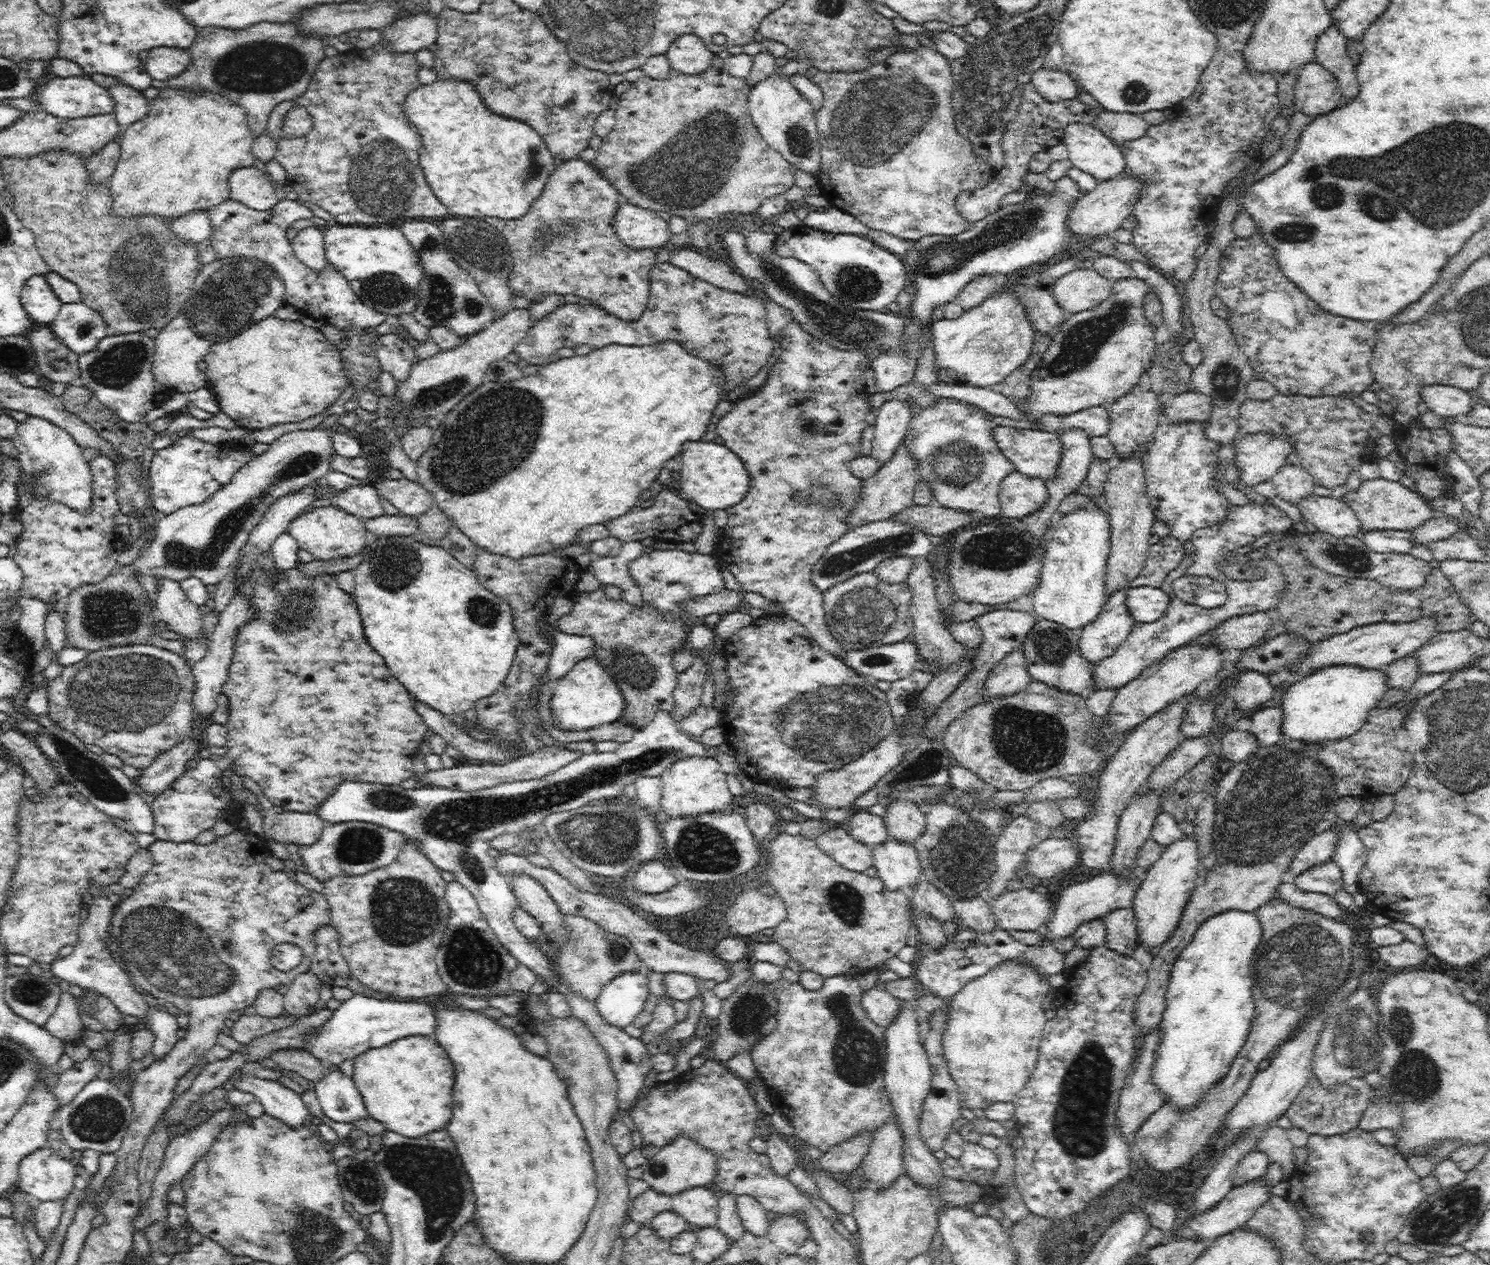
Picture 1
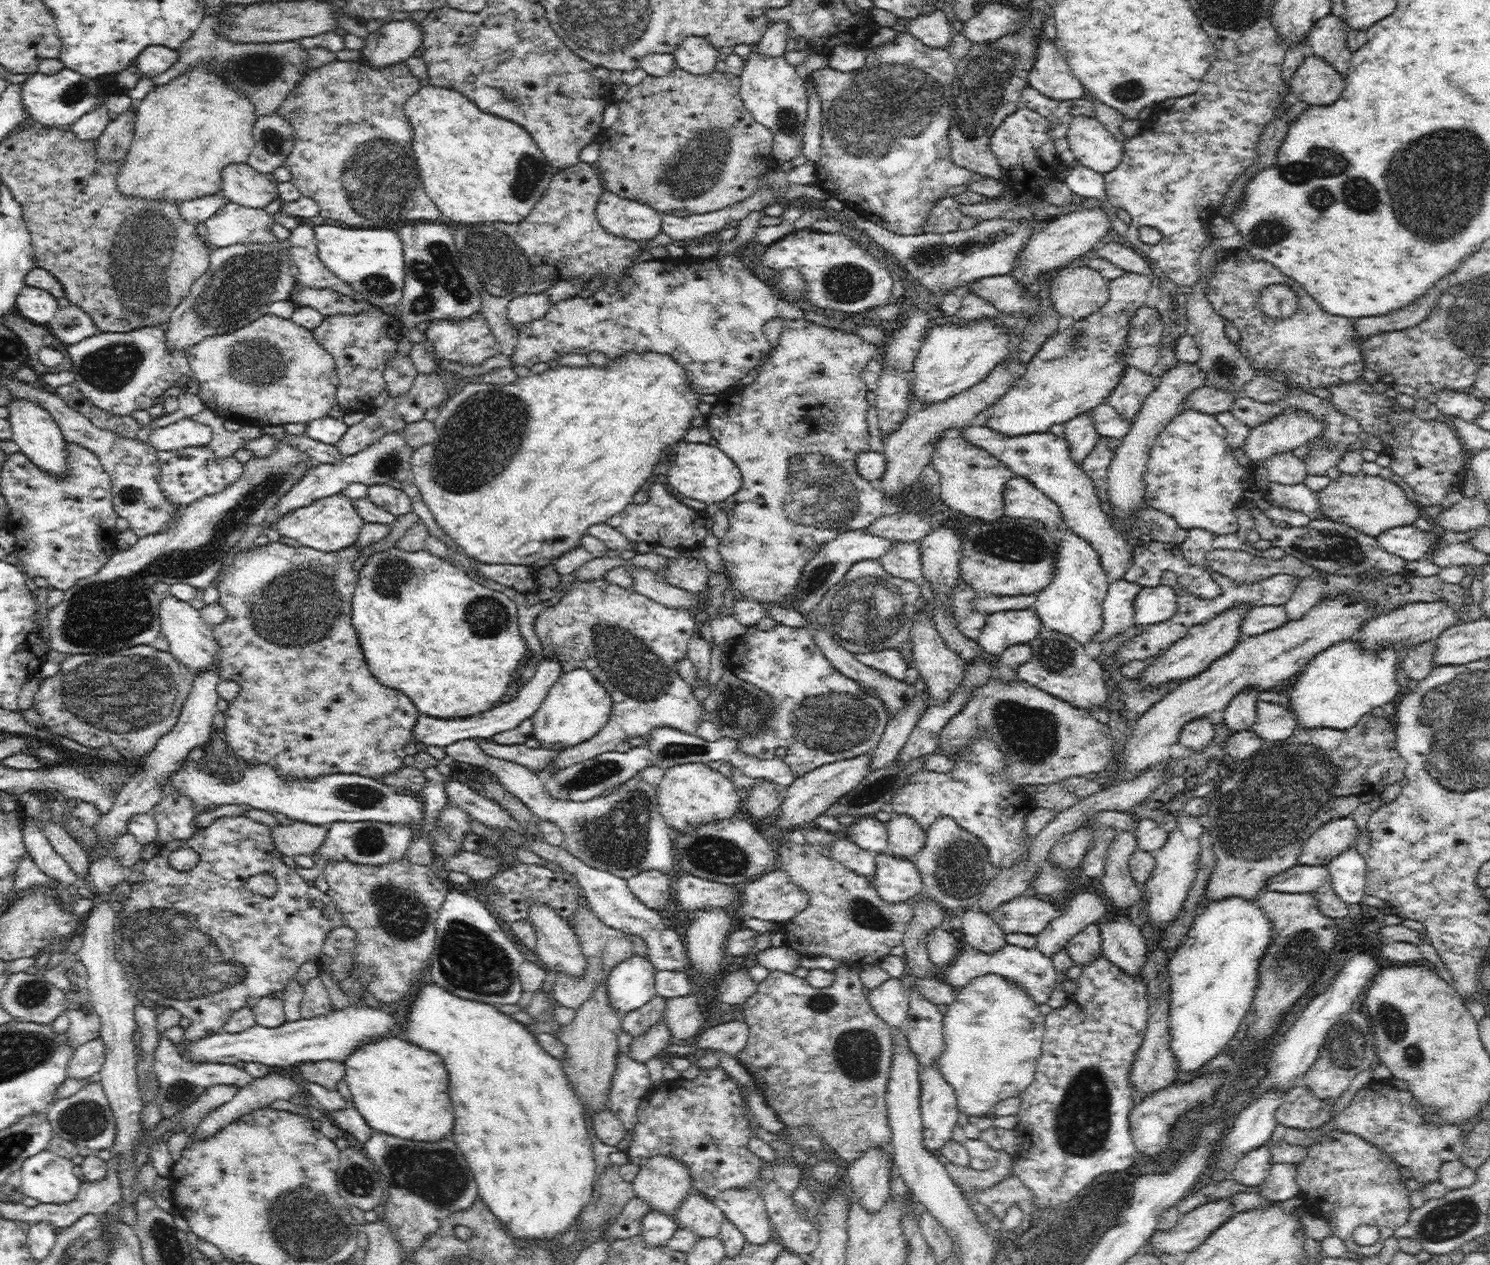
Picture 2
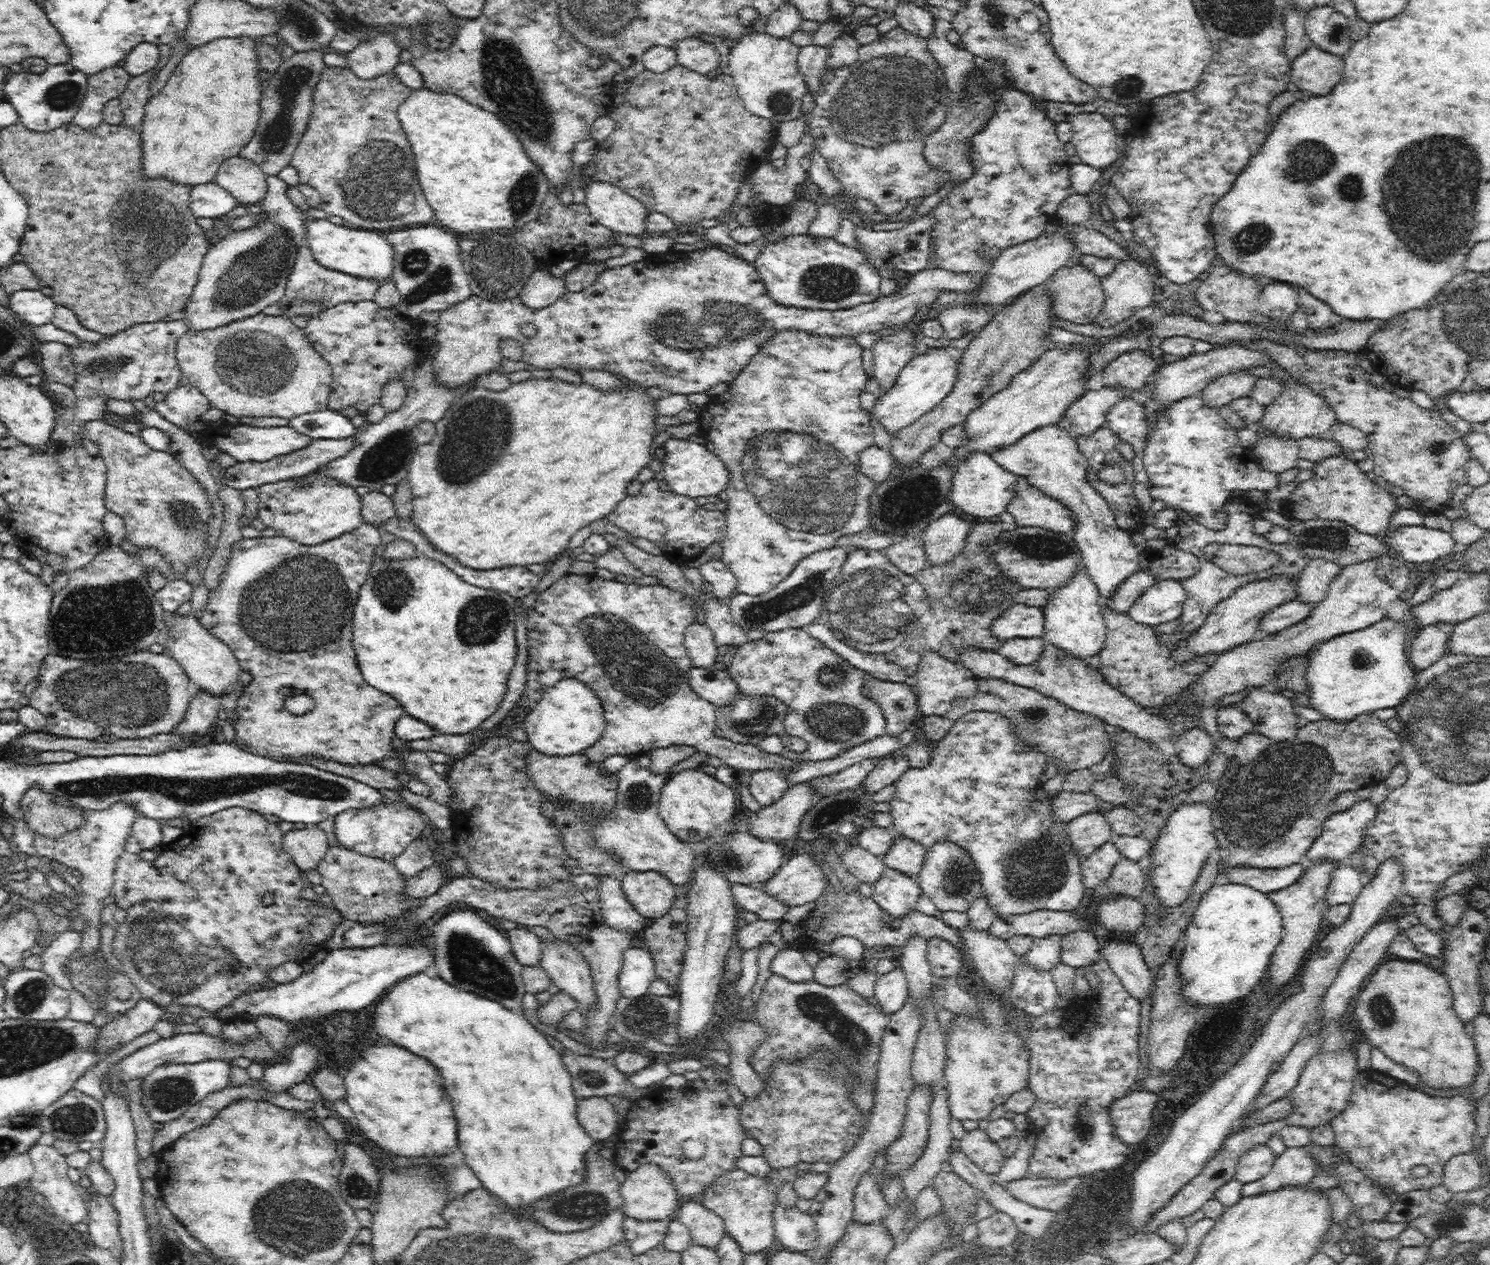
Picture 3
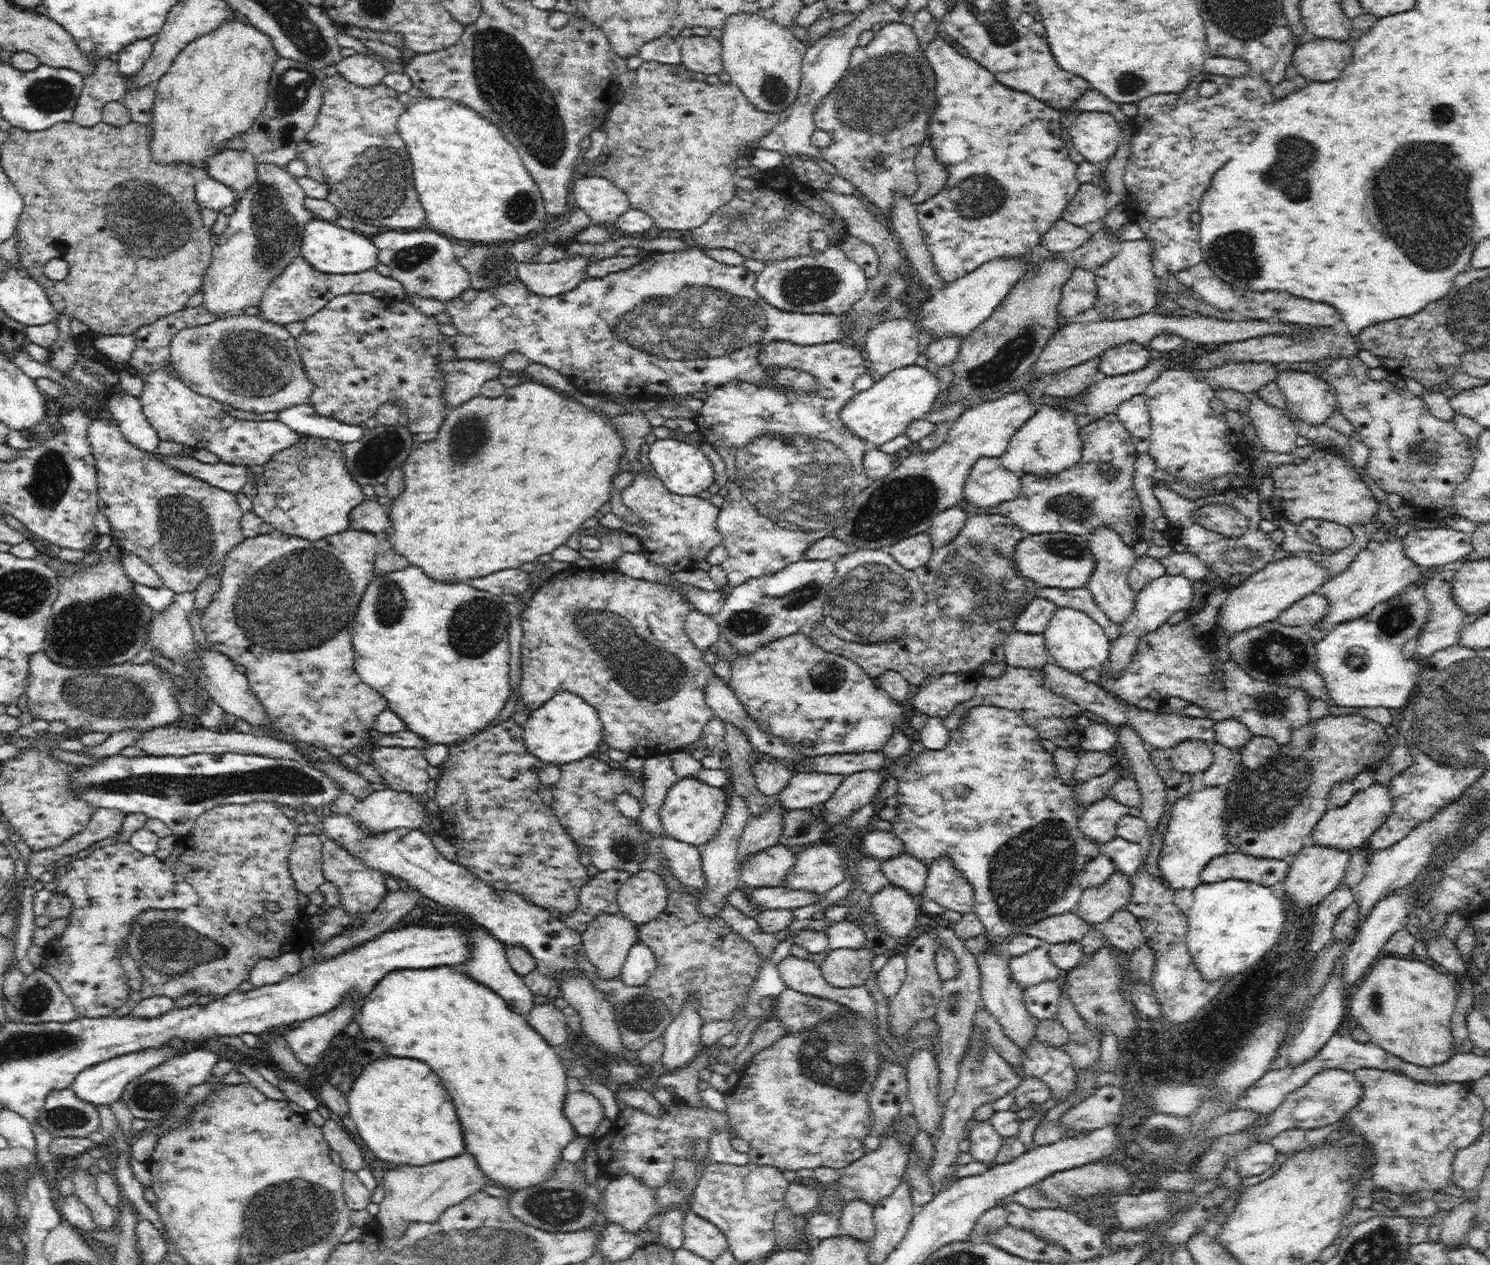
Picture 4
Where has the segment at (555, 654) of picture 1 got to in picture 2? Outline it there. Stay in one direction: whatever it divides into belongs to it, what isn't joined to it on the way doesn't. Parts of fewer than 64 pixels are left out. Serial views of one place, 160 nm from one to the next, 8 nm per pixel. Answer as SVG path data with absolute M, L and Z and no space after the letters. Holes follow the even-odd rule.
M558 659L540 660L537 664L535 675L525 685L520 687L517 697L514 697L507 703L494 705L487 711L476 713L474 716L466 718L439 719L438 717L421 714L416 720L416 724L414 724L414 730L412 730L414 740L415 742L423 742L427 746L444 747L448 746L448 744L454 744L456 740L464 740L466 738L487 739L494 736L494 734L498 734L498 732L512 730L512 728L516 728L527 718L530 719L540 708L550 688L558 682L560 676L562 676L562 665L560 665Z

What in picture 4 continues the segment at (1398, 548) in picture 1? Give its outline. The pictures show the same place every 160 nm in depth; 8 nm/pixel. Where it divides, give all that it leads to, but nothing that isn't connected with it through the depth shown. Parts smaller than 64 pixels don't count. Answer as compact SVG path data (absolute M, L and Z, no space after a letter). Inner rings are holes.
M1448 527L1410 530L1401 540L1406 556L1422 568L1463 560L1473 547L1470 534Z

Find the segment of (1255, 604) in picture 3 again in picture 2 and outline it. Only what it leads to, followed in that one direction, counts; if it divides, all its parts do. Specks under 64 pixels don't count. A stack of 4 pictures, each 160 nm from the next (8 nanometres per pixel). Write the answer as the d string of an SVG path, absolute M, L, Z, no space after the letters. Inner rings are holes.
M1242 602L1242 604L1236 604L1230 610L1224 610L1222 614L1214 616L1214 618L1209 619L1204 624L1190 627L1186 636L1178 639L1164 654L1158 656L1154 664L1147 666L1140 673L1141 680L1145 682L1145 686L1156 688L1156 686L1172 682L1172 680L1186 681L1198 676L1214 660L1218 660L1220 656L1230 653L1240 642L1240 638L1243 638L1240 636L1240 627L1248 609L1250 609L1249 606Z

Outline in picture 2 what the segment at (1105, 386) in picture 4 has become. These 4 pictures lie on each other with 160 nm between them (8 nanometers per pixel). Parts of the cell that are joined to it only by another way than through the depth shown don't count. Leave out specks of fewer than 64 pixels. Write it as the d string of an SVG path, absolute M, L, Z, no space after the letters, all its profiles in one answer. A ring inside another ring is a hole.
M1092 411L1071 418L1063 426L1072 458L1078 464L1081 464L1082 460L1092 452L1101 438L1098 435L1096 425L1094 425Z

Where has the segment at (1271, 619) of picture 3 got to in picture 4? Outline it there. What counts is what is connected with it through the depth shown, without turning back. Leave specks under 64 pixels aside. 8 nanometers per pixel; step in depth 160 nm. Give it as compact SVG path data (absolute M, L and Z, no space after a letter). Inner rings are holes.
M1312 593L1308 596L1298 600L1280 613L1277 621L1284 626L1302 626L1309 628L1309 626L1323 620L1326 616L1329 602L1322 594Z

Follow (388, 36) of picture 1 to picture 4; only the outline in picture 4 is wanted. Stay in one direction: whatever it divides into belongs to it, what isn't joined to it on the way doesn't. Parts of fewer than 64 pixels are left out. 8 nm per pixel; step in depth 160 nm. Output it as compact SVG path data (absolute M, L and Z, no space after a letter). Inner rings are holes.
M359 53L344 57L335 64L340 75L346 77L350 83L360 86L374 86L386 76L384 59Z

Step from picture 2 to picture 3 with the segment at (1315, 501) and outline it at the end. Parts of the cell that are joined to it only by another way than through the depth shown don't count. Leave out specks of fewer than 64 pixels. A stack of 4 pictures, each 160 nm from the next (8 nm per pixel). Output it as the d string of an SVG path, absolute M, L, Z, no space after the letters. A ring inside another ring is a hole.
M1200 396L1182 398L1169 405L1158 416L1153 434L1148 439L1143 456L1143 466L1149 478L1149 493L1152 499L1162 501L1167 508L1180 509L1196 522L1210 530L1222 530L1226 526L1225 505L1234 490L1246 493L1249 490L1269 491L1278 483L1278 475L1262 470L1253 457L1252 448L1242 446L1236 429L1232 429L1216 408L1208 407Z

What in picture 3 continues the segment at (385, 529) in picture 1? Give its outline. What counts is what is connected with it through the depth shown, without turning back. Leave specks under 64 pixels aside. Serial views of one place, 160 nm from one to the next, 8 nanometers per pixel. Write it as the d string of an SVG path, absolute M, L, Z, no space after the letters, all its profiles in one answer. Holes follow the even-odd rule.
M364 523L354 528L338 538L326 540L320 544L308 546L293 541L286 536L242 538L232 546L230 560L222 573L220 584L209 592L206 608L200 614L200 623L212 636L216 636L223 644L226 644L238 659L243 670L248 671L252 680L247 684L243 693L237 700L235 712L237 719L230 720L235 728L234 743L245 746L250 753L273 758L278 761L292 761L292 758L304 758L304 756L319 756L324 760L334 760L335 762L347 763L350 765L364 764L372 765L374 762L398 756L398 751L392 747L392 737L394 734L394 724L398 722L400 716L404 716L402 704L394 700L392 696L386 696L386 692L378 692L378 688L370 686L362 676L360 667L357 666L356 653L352 650L353 632L353 610L358 598L360 587L366 582L372 563L376 560L374 553L378 552L380 546L380 528L374 524ZM296 694L306 694L314 698L314 708L306 714L290 714L284 708L287 698Z

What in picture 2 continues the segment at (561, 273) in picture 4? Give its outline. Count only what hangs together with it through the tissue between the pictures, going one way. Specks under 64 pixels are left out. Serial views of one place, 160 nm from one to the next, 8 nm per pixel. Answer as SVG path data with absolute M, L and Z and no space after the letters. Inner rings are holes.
M545 290L542 293L524 293L509 302L507 306L508 322L514 327L524 326L532 320L542 318L551 306L551 300Z

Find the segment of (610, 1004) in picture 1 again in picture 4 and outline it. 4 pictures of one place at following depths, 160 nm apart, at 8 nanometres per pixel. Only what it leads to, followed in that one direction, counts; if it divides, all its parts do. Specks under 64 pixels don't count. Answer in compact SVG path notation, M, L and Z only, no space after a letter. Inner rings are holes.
M637 942L630 948L626 960L620 970L620 979L625 985L638 987L646 985L647 981L653 976L657 962L653 950Z

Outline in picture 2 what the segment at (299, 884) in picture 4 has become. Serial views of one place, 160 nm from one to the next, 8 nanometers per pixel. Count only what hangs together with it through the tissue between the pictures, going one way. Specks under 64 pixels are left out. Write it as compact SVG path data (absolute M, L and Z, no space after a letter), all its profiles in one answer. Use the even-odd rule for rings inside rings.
M302 821L272 827L274 845L287 861L298 855L314 856L326 842L328 828Z

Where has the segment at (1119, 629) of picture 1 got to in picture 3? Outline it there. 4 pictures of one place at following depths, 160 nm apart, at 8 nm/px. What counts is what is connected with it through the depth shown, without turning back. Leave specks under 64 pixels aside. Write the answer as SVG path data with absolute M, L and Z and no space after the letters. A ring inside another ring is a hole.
M1139 569L1118 585L1115 593L1107 600L1107 605L1118 614L1127 614L1130 606L1156 582L1153 572Z

